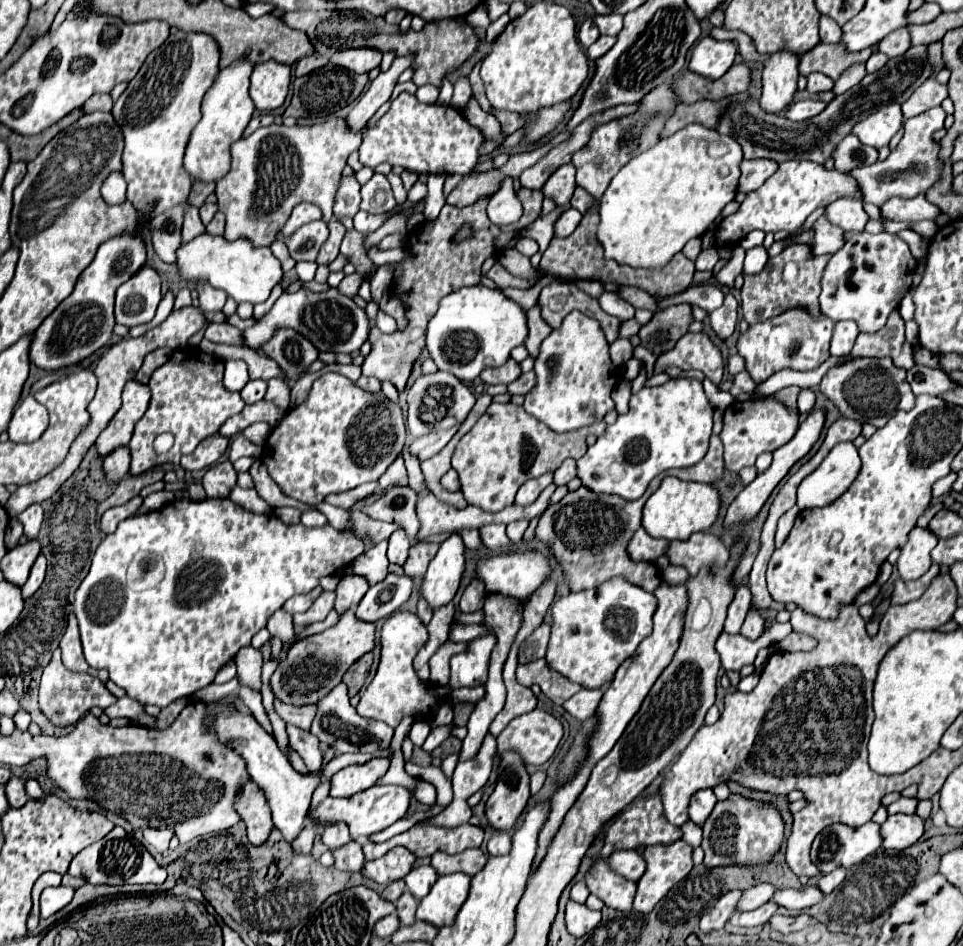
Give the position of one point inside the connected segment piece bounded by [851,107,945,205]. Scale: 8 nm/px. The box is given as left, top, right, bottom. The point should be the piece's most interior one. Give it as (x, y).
(914, 167)

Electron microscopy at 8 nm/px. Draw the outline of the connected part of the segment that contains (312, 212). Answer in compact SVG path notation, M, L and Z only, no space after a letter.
M299 203L299 205L293 209L289 221L283 225L281 233L283 233L285 237L291 237L301 225L311 223L311 221L315 221L315 219L321 219L321 209L315 207L315 205L309 205L309 203Z

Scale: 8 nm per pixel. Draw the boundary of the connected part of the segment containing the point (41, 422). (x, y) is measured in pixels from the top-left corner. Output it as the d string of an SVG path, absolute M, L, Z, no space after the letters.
M31 395L23 399L23 403L13 411L13 419L9 423L9 439L17 443L33 443L39 439L49 423L47 409L35 401Z

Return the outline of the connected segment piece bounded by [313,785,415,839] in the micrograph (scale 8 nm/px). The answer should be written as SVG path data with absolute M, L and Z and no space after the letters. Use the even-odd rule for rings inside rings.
M385 785L385 787L369 787L365 791L359 791L351 797L327 797L313 813L313 817L319 817L321 823L325 825L327 821L345 821L349 825L351 837L359 839L359 837L369 837L373 833L379 833L383 829L387 829L389 825L393 825L395 821L399 821L401 817L405 817L409 803L413 799L413 789L401 787L401 785Z

